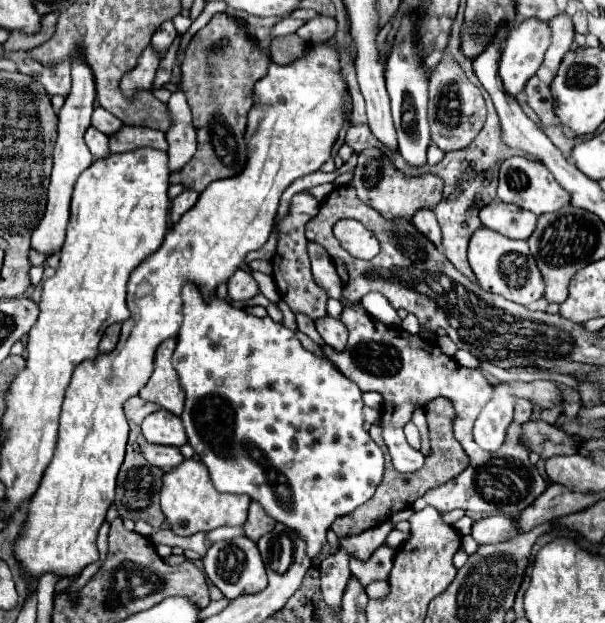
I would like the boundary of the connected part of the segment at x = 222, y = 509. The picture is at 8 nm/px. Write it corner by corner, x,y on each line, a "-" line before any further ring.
183,460
171,472
163,476
161,486
161,510
179,536
191,536
197,532
211,532
219,526
243,526
247,518
247,508
251,504
249,496
221,494
213,488
207,466
201,460

